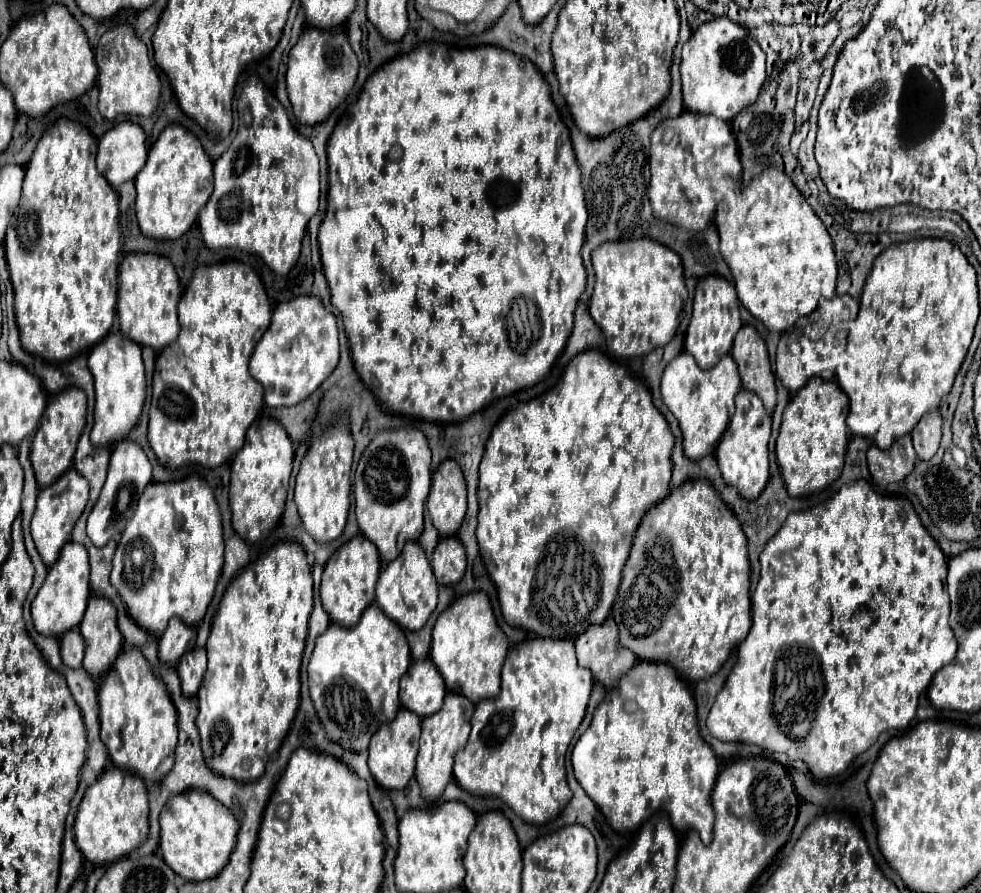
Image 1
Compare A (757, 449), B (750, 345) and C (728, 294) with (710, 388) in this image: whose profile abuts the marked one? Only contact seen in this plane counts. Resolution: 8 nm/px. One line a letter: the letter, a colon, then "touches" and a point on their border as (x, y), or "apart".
A: touches (729, 421)
B: touches (738, 369)
C: touches (699, 365)

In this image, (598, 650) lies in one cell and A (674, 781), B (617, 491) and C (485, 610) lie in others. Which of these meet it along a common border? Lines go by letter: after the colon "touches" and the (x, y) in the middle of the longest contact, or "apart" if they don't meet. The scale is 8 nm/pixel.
A: touches (623, 675)
B: touches (591, 625)
C: apart

